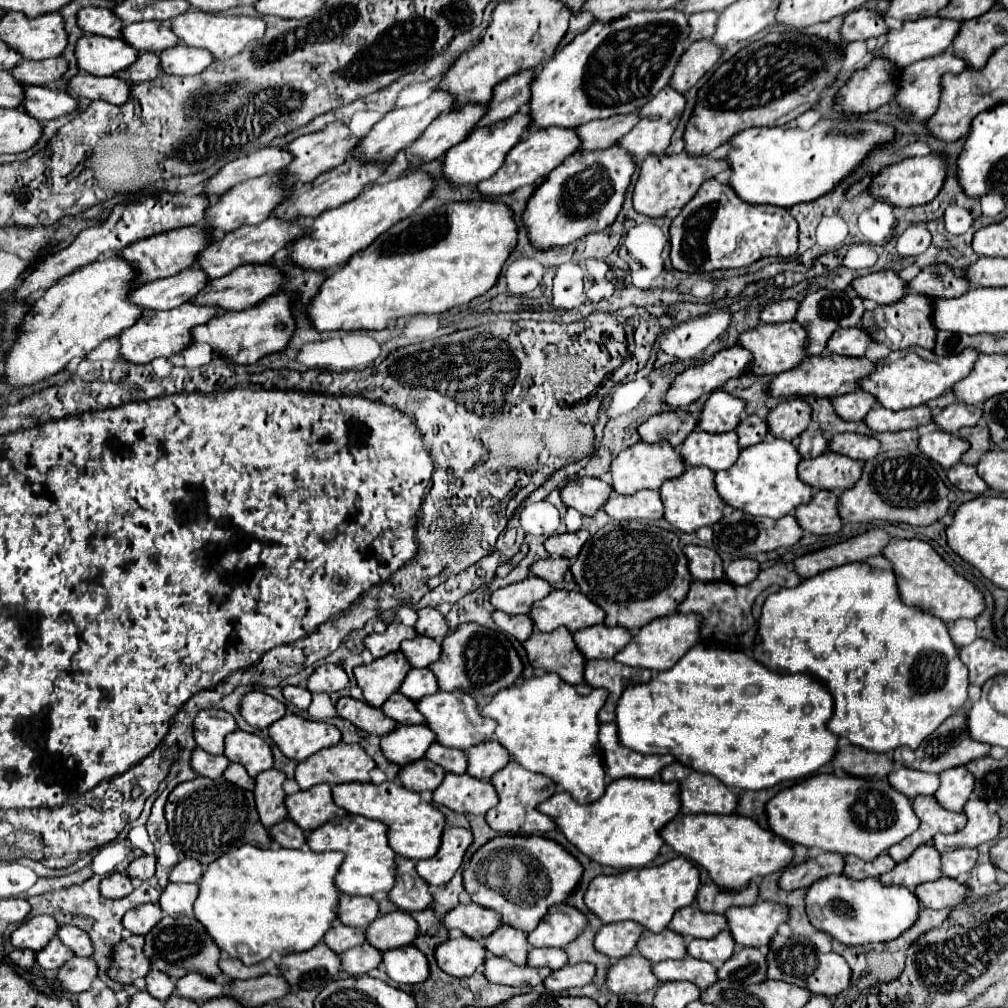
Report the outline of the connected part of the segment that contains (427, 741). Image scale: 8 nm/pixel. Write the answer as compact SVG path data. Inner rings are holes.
M414 724L414 726L398 726L394 732L382 738L380 748L390 762L396 764L410 764L420 760L430 744L436 742L436 734L428 724Z

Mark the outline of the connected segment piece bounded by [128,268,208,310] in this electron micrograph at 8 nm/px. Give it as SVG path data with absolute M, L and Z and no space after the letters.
M188 268L176 276L142 284L128 292L128 300L146 310L172 310L188 302L208 278L198 268Z

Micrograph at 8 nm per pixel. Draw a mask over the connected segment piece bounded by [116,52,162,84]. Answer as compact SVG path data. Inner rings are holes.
M144 52L138 56L138 60L126 68L124 72L116 74L118 78L124 78L126 82L130 84L140 84L140 82L148 82L148 80L154 80L156 76L162 74L162 68L160 68L160 58L158 54L154 52Z

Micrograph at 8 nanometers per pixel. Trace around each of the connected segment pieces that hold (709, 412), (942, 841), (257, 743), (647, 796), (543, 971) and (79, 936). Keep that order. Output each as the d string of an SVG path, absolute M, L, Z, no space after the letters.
M716 390L702 408L698 428L706 432L730 432L740 424L744 412L746 402L742 398L726 390Z
M970 798L964 814L968 816L968 824L964 830L954 834L938 834L934 838L934 846L940 854L946 854L954 848L976 848L984 842L996 840L1000 834L1000 816L988 808L988 804L980 798Z
M244 730L232 732L226 738L224 754L228 756L230 762L244 764L244 768L252 778L256 778L264 770L274 768L274 756L270 744L252 732Z
M620 778L608 784L606 794L592 804L578 804L568 792L556 792L540 804L540 812L554 818L582 854L602 866L642 868L650 864L664 846L660 830L680 812L680 784L662 782L660 778Z
M500 956L486 958L486 978L494 984L506 986L538 986L542 984L552 970L550 968L532 968L532 966L518 966L508 960L500 960Z
M62 926L58 932L58 938L68 944L76 956L90 956L94 952L92 940L88 936L88 932L84 932L82 928L76 926Z

